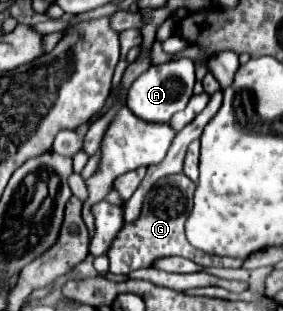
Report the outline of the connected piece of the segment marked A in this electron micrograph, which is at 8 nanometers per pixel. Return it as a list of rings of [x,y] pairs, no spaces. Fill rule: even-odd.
[[[180,58],[166,64],[154,64],[150,66],[140,78],[134,80],[134,84],[128,90],[128,108],[142,120],[148,122],[168,122],[176,112],[184,110],[194,88],[196,76],[194,76],[194,62],[188,58]]]

